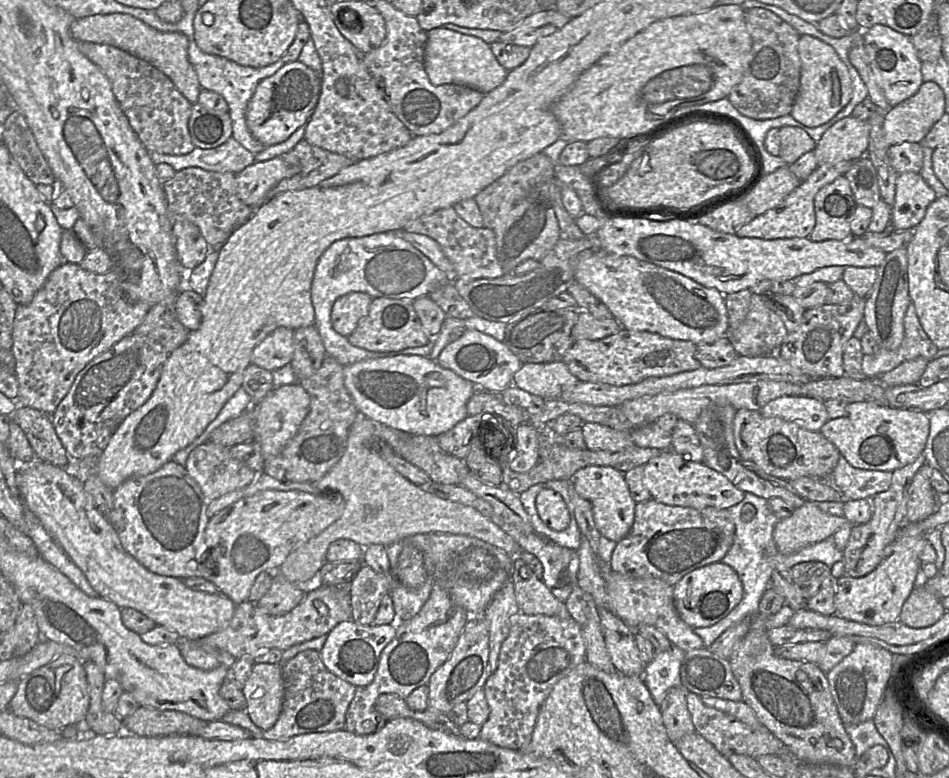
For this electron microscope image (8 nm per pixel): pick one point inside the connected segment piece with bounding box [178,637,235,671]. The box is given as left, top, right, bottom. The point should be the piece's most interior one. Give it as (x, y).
(193, 655)

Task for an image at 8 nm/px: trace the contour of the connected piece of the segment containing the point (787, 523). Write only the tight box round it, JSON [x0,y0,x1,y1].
[772,502,853,554]

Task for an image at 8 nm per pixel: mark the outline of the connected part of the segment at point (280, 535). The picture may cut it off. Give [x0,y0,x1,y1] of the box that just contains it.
[195,490,345,605]

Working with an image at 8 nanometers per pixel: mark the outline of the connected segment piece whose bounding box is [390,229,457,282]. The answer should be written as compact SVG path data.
M405 229L390 232L395 232L398 237L407 241L425 255L437 268L446 274L448 282L456 281L457 274L452 263L434 240L425 235L406 232Z

